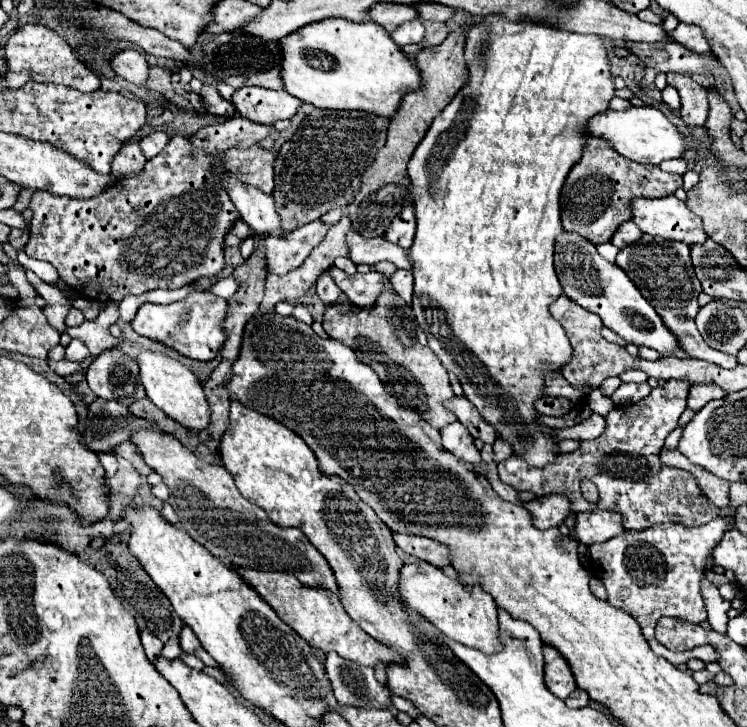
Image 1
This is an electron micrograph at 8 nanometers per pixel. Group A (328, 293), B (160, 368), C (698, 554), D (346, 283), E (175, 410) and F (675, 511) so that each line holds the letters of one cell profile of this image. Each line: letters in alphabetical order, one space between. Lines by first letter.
A
B E
C
D
F

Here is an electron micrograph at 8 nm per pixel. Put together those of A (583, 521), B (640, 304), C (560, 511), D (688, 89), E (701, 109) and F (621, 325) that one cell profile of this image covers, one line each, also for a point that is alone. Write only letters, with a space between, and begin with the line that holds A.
A
B F
C
D E

